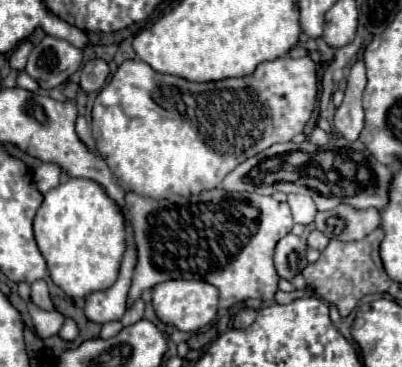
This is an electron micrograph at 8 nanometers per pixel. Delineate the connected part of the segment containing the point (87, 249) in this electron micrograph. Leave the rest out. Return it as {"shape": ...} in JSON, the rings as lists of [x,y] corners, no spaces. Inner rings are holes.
{"shape":[[[74,179],[60,183],[44,195],[34,217],[36,245],[46,259],[50,277],[70,297],[86,297],[108,289],[116,281],[116,273],[126,249],[124,217],[116,203],[90,179]]]}

